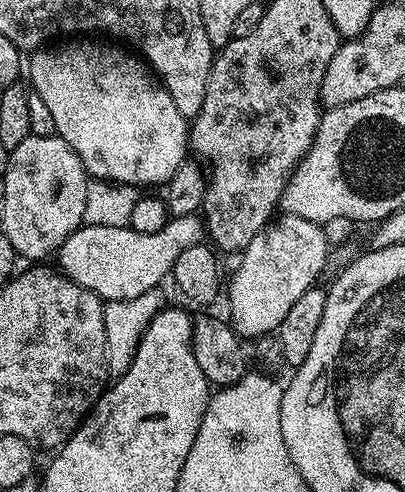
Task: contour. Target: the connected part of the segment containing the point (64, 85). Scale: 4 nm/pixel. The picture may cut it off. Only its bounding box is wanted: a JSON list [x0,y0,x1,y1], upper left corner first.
[28,38,190,186]

